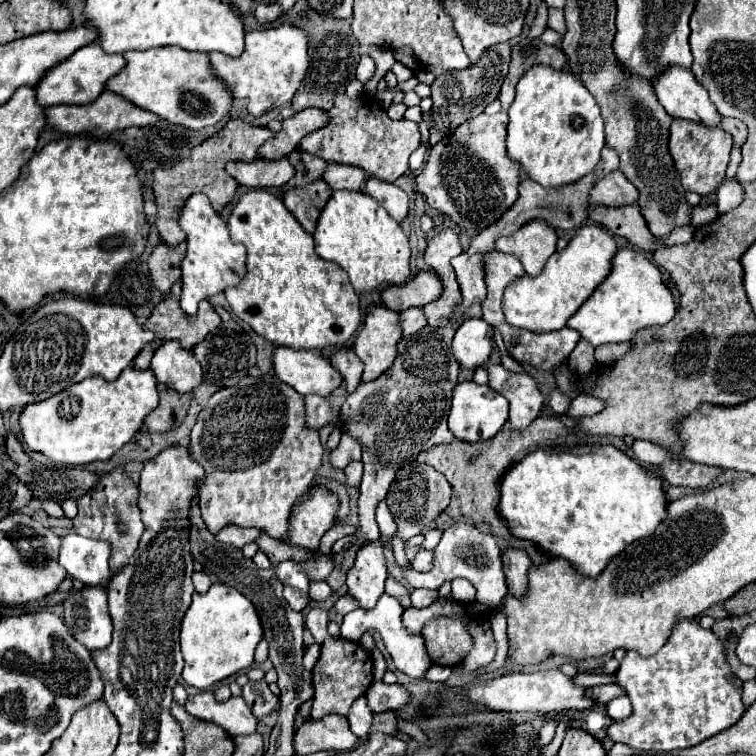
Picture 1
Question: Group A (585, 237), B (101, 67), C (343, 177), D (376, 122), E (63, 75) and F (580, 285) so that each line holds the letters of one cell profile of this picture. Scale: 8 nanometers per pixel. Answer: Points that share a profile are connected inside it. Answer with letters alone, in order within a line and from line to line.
A F
B E
C
D

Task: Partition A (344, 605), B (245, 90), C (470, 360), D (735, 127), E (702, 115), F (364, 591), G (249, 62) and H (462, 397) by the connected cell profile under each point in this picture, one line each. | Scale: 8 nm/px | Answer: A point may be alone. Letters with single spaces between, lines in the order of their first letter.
A
B G
C
D
E
F
H

